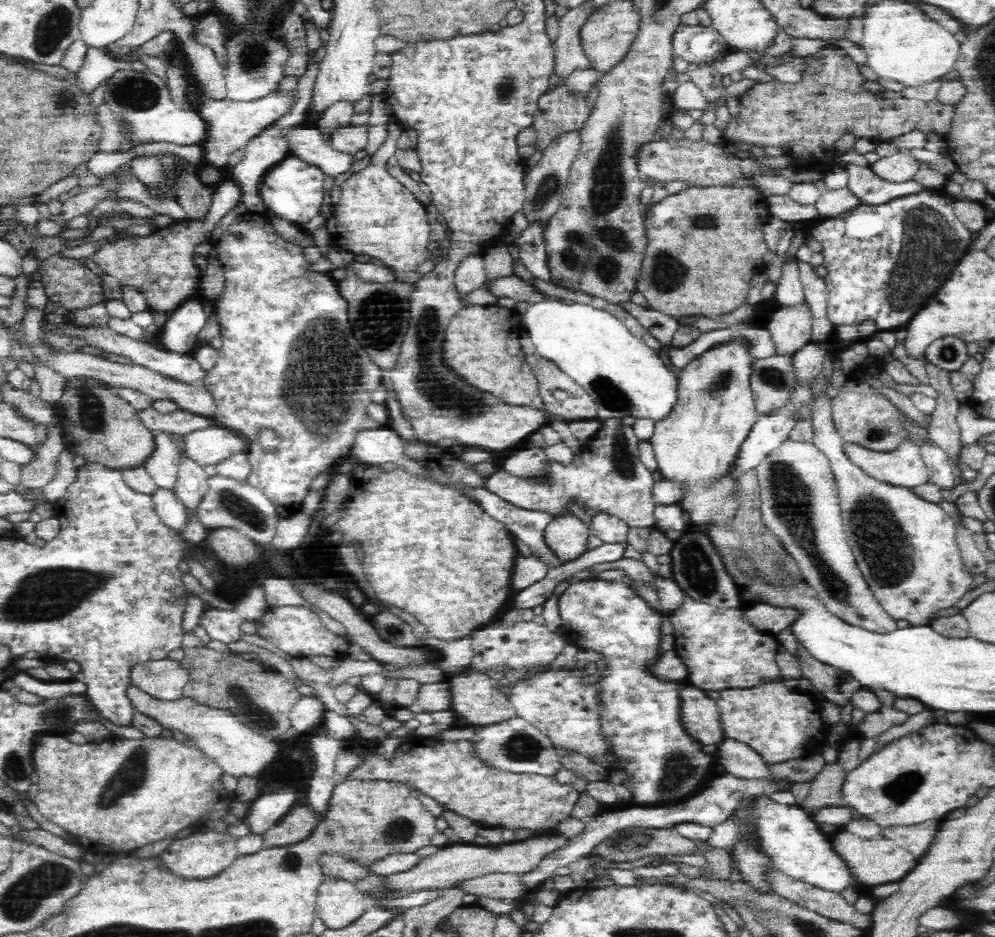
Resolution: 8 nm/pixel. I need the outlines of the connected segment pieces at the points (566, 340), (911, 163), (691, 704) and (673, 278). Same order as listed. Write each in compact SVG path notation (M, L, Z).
M544 300L529 305L525 314L520 317L526 326L524 330L530 337L531 344L539 352L539 356L556 362L558 367L592 397L597 404L596 418L598 420L634 415L636 418L650 417L657 421L674 404L676 378L673 378L666 367L660 363L657 351L648 348L610 312L592 308L588 304L578 304L578 302L566 304L560 300Z
M899 151L892 156L880 158L871 165L871 169L884 180L905 183L912 180L916 172L925 166L926 164L916 160L915 157Z
M685 685L682 690L682 715L690 733L704 746L720 744L725 739L725 732L717 701L707 696L706 691L691 685Z
M735 186L728 188L685 188L678 193L663 198L660 202L650 208L648 216L644 219L648 246L642 262L639 278L640 288L643 291L645 300L652 306L653 310L674 318L690 316L692 314L695 316L714 318L720 316L720 314L734 312L734 310L746 300L748 290L750 290L750 280L752 280L752 276L754 276L754 274L766 272L764 256L766 252L769 252L769 248L763 237L763 228L766 227L771 220L766 206L766 196L761 194L761 190L754 189L750 186Z

